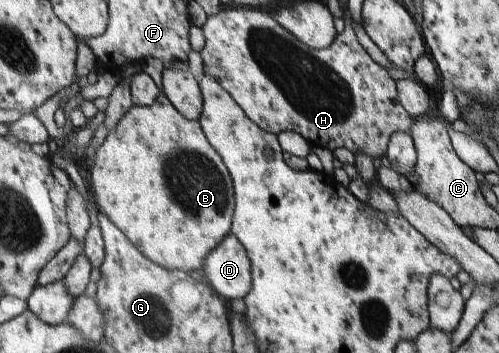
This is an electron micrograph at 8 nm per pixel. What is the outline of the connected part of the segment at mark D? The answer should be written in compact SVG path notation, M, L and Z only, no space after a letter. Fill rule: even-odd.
M232 232L206 258L203 271L209 284L226 303L245 299L252 292L252 264L245 245Z

